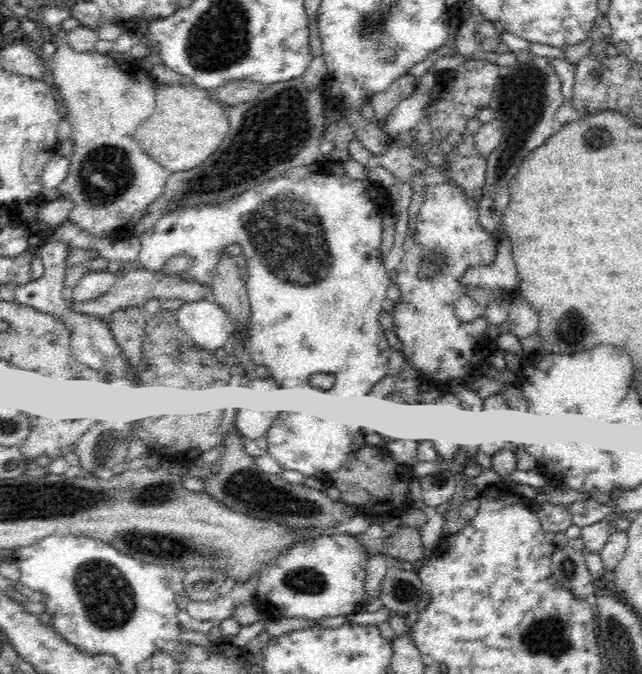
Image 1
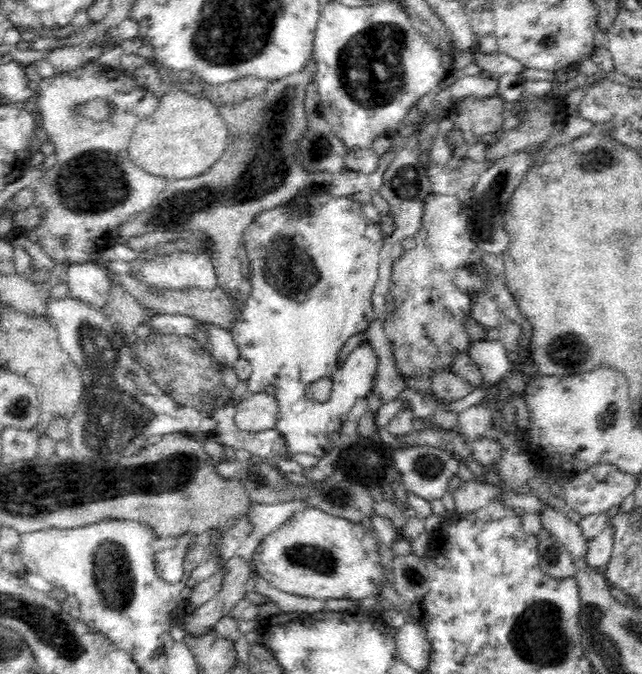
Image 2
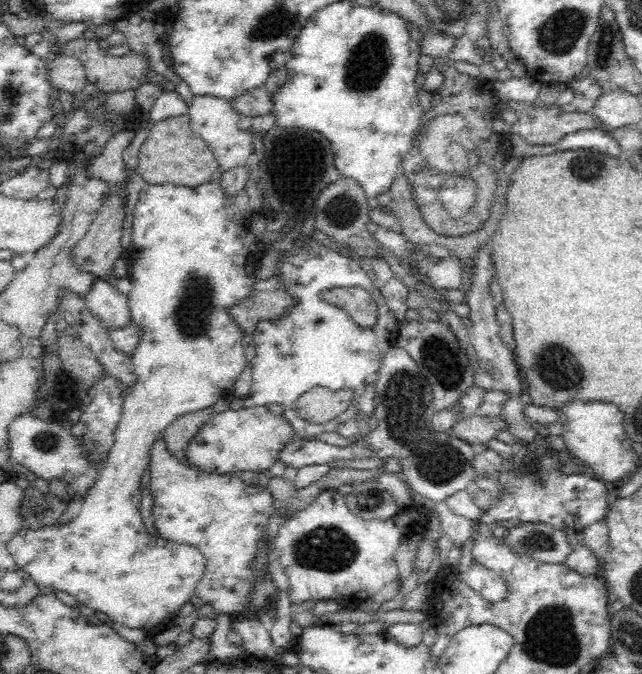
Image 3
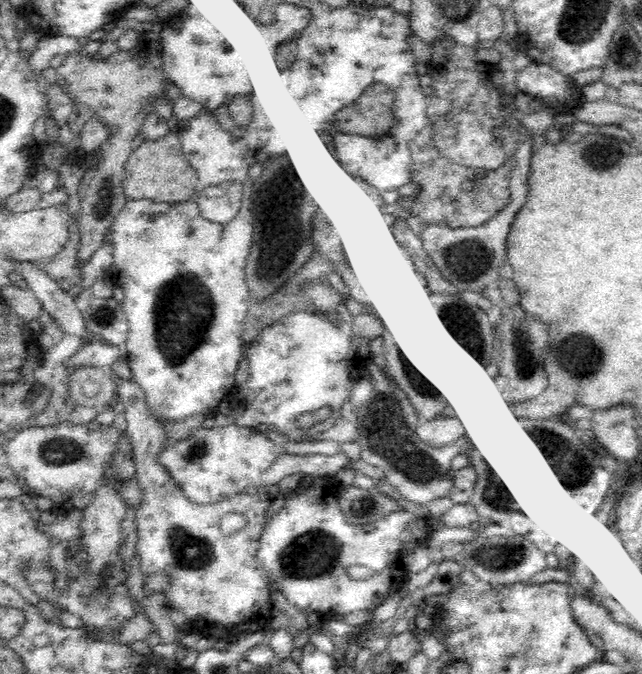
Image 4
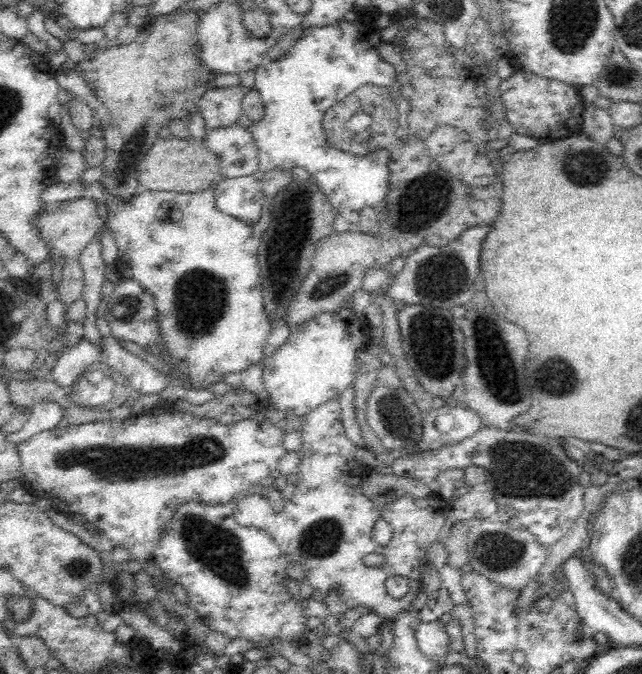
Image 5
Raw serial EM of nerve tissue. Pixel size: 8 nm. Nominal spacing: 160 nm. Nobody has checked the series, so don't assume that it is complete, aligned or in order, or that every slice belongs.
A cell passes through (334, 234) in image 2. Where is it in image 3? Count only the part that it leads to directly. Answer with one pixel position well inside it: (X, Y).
(314, 345)

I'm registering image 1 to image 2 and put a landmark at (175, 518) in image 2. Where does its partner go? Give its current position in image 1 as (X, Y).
(170, 536)

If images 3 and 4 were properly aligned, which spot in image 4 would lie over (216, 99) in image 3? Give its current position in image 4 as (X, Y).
(203, 109)

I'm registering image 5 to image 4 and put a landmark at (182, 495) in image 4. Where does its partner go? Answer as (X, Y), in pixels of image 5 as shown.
(194, 486)

